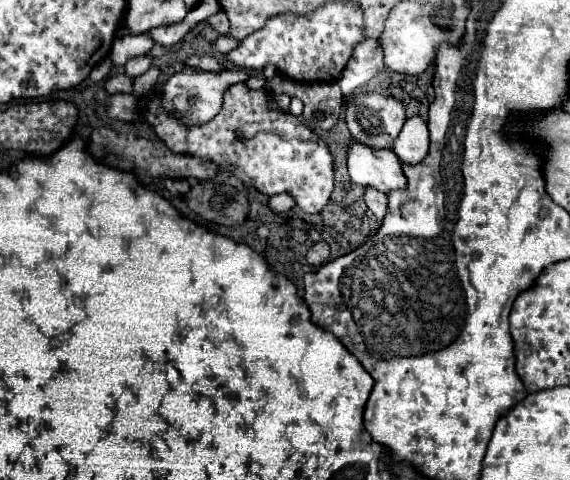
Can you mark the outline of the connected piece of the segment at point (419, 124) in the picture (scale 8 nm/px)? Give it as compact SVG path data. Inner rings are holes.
M412 116L406 120L402 132L392 144L392 150L398 154L400 162L418 164L428 152L428 126L424 118Z

